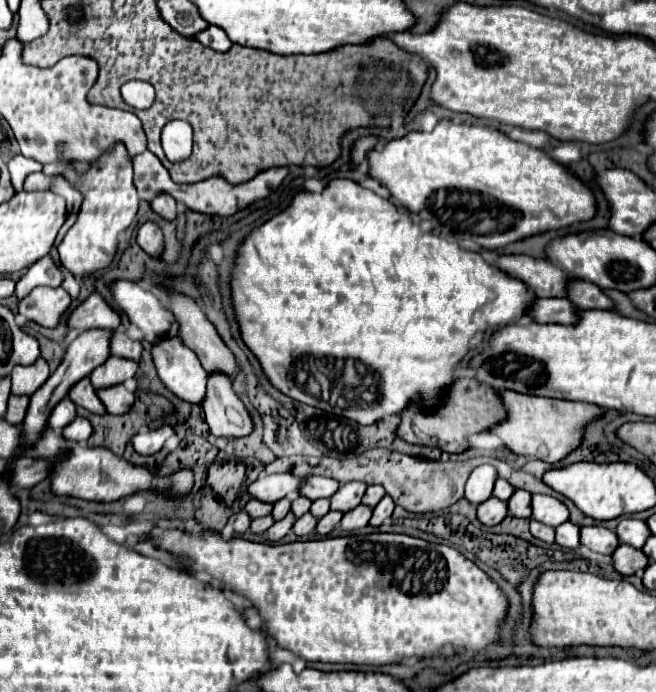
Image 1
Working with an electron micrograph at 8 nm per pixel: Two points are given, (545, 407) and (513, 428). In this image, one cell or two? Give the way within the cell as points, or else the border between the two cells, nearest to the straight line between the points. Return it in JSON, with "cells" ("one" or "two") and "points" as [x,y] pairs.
{"cells":"one","points":[[531,423]]}

